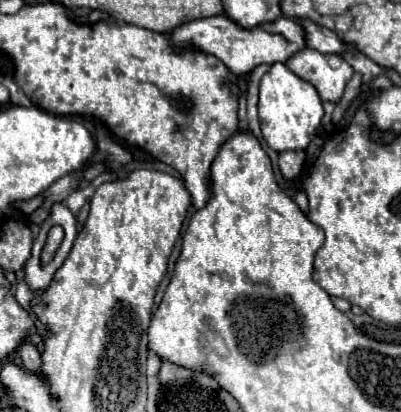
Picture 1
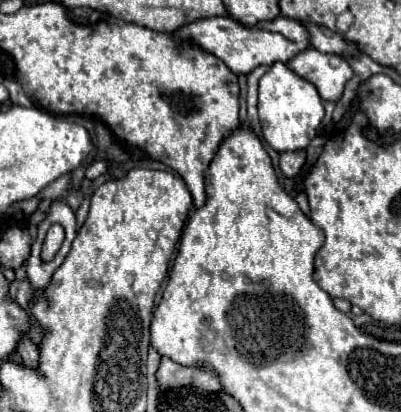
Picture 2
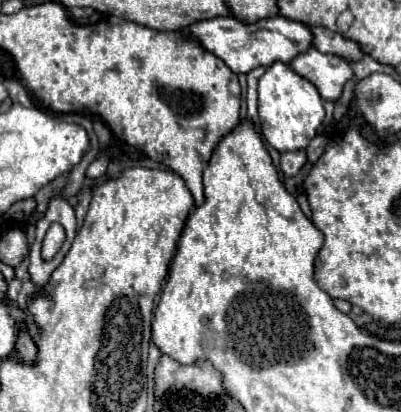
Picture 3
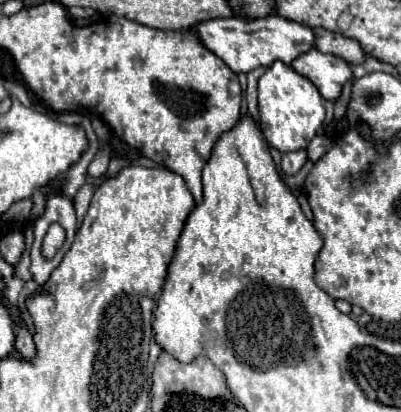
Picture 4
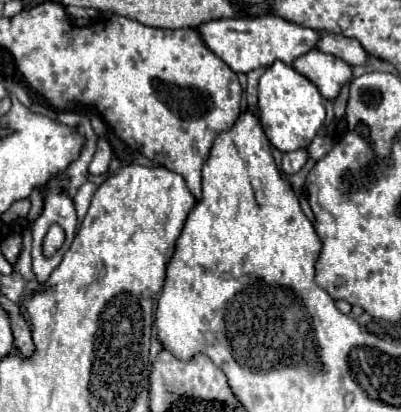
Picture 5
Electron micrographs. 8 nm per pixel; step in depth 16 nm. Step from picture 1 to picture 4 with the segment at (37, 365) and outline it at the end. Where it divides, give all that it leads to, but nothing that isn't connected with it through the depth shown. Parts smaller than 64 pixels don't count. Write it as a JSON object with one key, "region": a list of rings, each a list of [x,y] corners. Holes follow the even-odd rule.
{"region":[[[16,320],[16,350],[24,360],[32,360],[36,354],[36,346],[32,342],[32,336],[22,320]]]}

